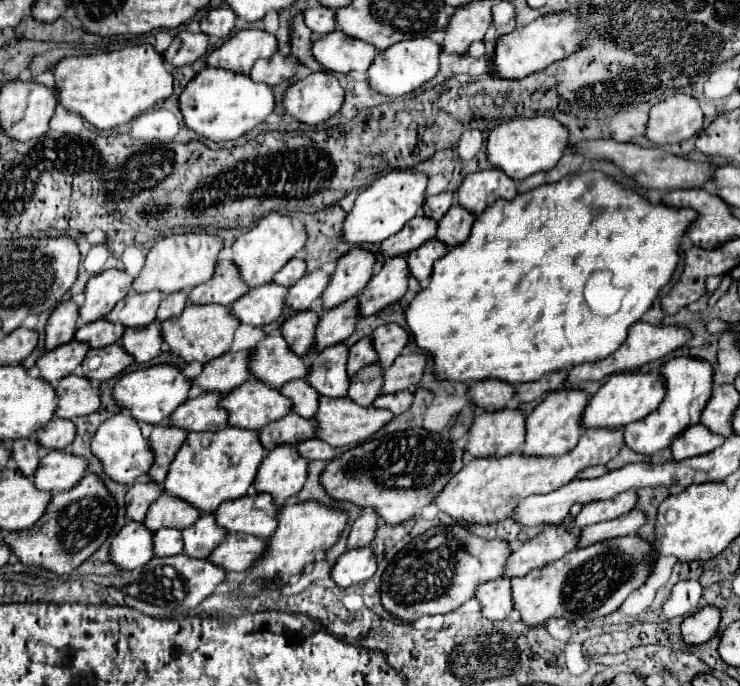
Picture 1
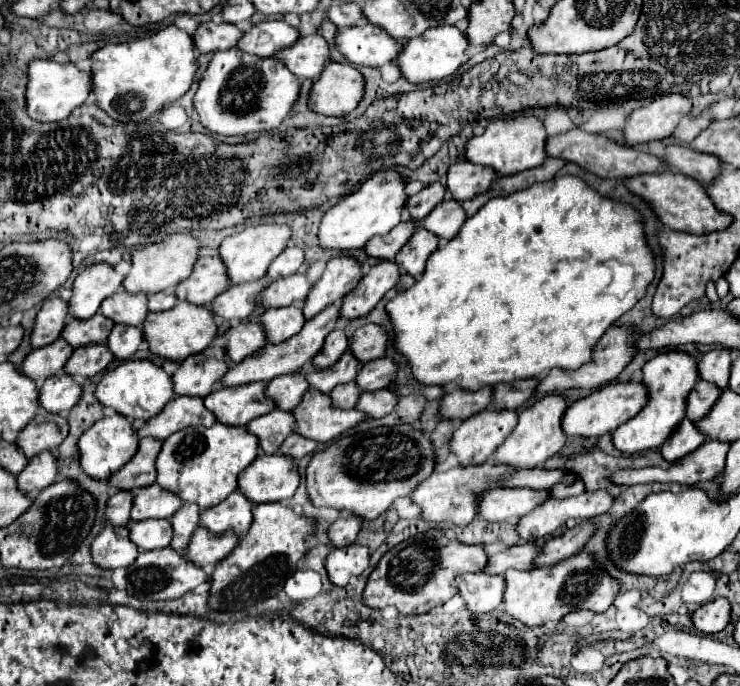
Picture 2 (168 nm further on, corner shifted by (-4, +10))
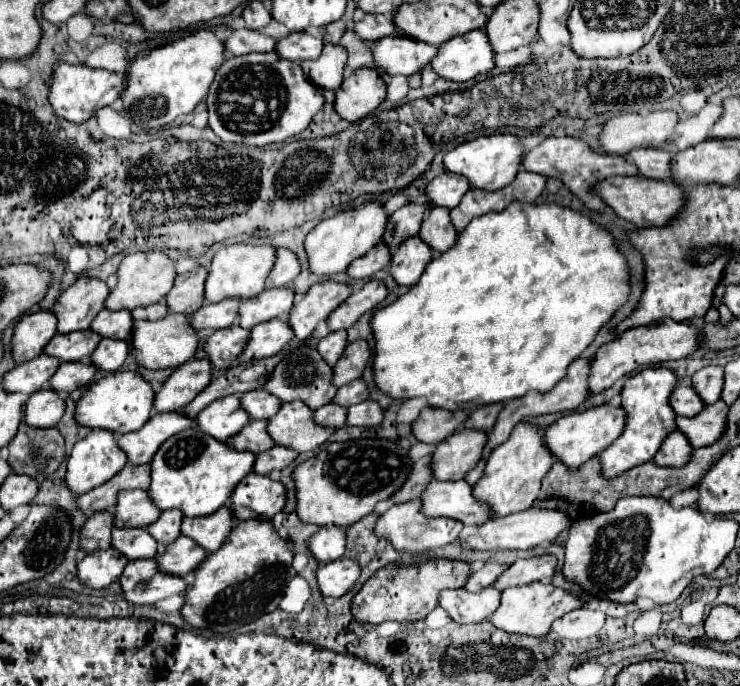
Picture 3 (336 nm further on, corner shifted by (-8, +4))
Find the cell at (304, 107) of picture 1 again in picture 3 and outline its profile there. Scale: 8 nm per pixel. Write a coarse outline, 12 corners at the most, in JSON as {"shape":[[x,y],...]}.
{"shape":[[358,69],[336,91],[334,111],[360,121],[386,99],[376,69]]}

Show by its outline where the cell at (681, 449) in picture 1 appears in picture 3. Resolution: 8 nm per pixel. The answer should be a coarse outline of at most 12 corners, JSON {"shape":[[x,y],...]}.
{"shape":[[682,431],[662,443],[654,463],[684,467],[694,449]]}

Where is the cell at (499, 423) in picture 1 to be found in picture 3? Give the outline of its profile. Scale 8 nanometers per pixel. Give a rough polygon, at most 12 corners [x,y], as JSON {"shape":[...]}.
{"shape":[[460,429],[434,449],[434,477],[458,481],[484,457],[488,433]]}

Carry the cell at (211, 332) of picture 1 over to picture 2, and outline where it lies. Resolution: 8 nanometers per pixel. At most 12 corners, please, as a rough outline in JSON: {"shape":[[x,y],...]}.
{"shape":[[178,301],[148,313],[154,355],[184,361],[216,335],[208,307]]}

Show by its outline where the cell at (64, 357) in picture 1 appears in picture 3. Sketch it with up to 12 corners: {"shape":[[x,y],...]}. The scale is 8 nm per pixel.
{"shape":[[38,355],[2,379],[6,391],[30,397],[48,385],[60,361]]}

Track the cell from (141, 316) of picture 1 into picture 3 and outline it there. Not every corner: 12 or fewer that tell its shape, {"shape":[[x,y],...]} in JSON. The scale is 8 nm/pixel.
{"shape":[[102,309],[90,325],[102,337],[130,341],[132,311]]}

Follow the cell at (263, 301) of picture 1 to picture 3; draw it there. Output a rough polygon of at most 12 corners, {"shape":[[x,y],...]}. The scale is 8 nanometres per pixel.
{"shape":[[242,299],[202,305],[194,329],[226,329],[238,321]]}

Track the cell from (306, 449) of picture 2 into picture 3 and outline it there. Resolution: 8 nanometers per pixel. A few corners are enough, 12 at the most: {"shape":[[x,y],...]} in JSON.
{"shape":[[272,447],[256,455],[254,471],[268,475],[288,467],[298,451]]}

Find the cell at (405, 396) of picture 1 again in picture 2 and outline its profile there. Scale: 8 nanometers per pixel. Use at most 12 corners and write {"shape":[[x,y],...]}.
{"shape":[[388,389],[362,393],[356,409],[366,419],[380,419],[398,397]]}

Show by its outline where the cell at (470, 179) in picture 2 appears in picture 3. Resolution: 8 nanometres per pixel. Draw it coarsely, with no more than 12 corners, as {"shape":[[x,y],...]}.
{"shape":[[444,173],[428,183],[432,205],[454,209],[466,191],[468,179]]}

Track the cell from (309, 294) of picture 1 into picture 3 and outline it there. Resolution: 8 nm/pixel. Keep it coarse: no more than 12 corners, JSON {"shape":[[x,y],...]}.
{"shape":[[292,287],[264,289],[242,301],[238,325],[250,327],[288,317]]}

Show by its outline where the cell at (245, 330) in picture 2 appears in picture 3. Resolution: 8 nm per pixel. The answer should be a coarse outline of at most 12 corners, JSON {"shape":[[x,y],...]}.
{"shape":[[226,327],[204,349],[214,369],[230,369],[250,339],[250,329]]}

